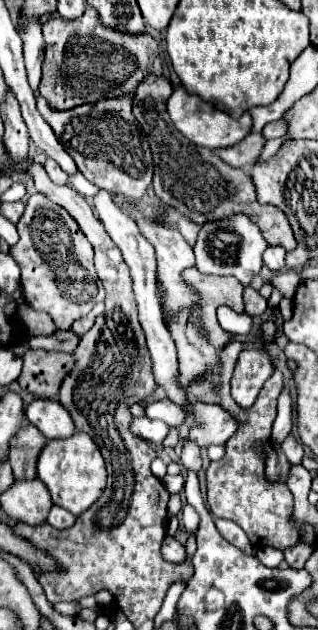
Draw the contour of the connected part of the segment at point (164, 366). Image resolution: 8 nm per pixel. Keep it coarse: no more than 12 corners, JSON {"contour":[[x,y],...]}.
{"contour":[[105,190],[93,208],[133,278],[155,380],[173,402],[177,350],[157,298],[155,248]]}

